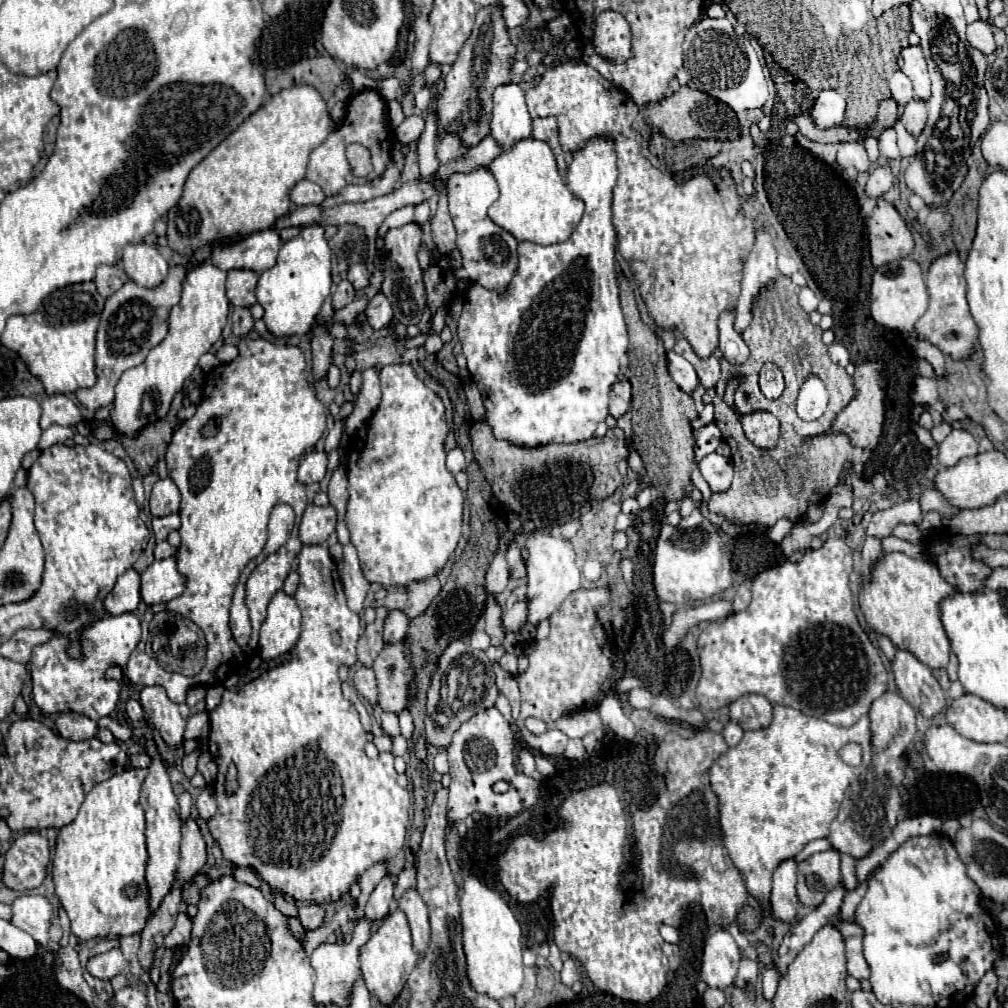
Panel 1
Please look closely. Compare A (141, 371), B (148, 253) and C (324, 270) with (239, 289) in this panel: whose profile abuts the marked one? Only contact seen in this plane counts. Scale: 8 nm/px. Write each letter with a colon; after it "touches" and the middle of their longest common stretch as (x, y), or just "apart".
A: touches (225, 291)
B: apart
C: touches (254, 289)

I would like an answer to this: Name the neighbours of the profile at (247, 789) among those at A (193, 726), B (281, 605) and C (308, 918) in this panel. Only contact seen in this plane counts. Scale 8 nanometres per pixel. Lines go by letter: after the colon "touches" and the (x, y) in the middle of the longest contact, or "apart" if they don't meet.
A: touches (209, 725)
B: touches (300, 624)
C: touches (311, 902)

